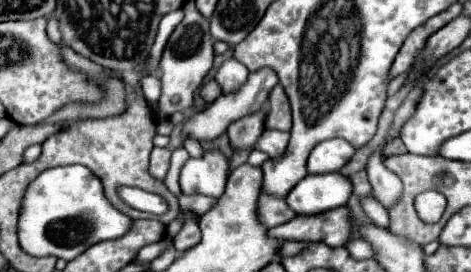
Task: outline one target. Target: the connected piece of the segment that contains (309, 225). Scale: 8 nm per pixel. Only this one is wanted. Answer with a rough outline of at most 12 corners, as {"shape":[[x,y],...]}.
{"shape":[[348,208],[296,216],[268,230],[276,240],[344,246]]}

